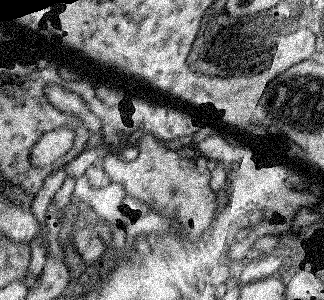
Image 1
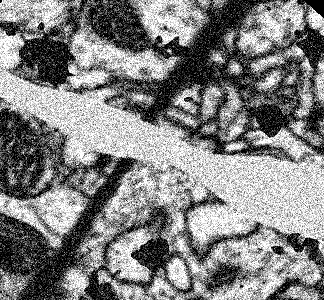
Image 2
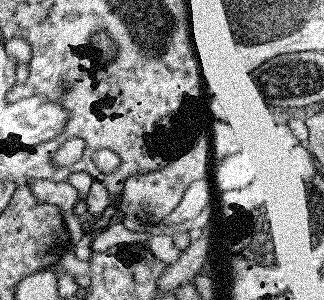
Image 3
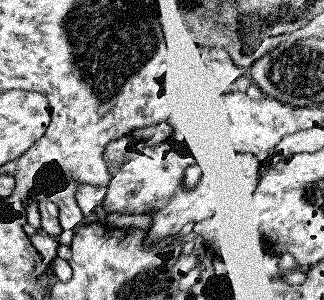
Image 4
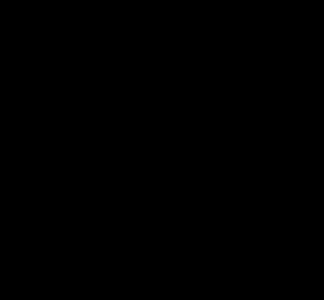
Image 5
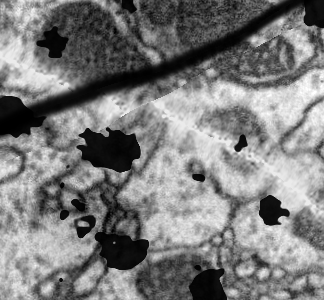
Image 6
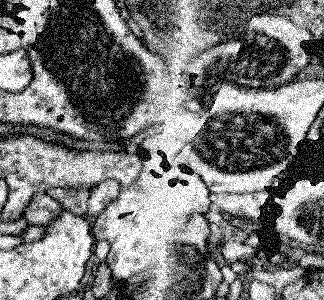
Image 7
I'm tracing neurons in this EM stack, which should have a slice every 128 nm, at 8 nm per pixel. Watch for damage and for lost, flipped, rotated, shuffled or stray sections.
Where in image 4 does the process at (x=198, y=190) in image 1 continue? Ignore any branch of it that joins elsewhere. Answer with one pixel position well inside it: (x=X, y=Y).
(x=248, y=129)

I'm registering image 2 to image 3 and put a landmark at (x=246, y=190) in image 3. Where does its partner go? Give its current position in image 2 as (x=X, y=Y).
(x=94, y=53)

